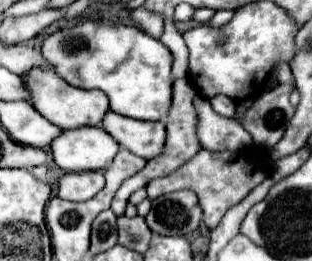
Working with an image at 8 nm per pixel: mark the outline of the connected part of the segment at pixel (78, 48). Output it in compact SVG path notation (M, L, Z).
M85 20L47 36L41 52L55 72L71 86L103 90L109 96L111 110L121 116L163 120L169 114L173 98L173 54L161 40L151 38L135 26L123 26L109 20Z

